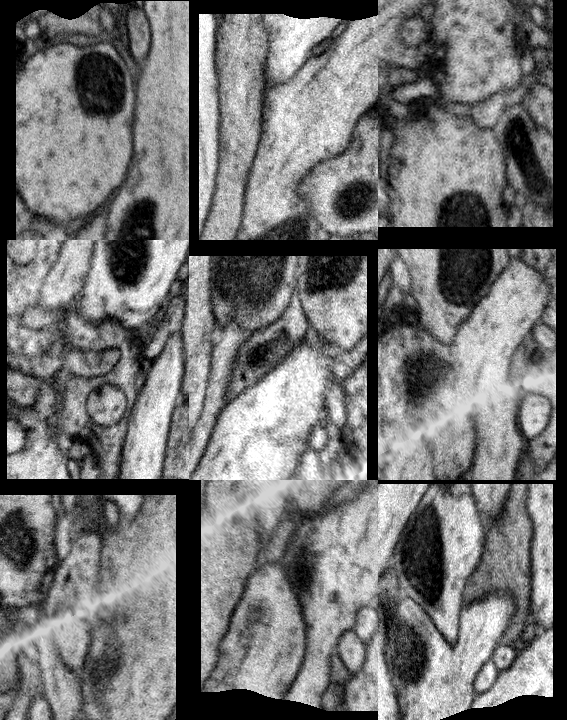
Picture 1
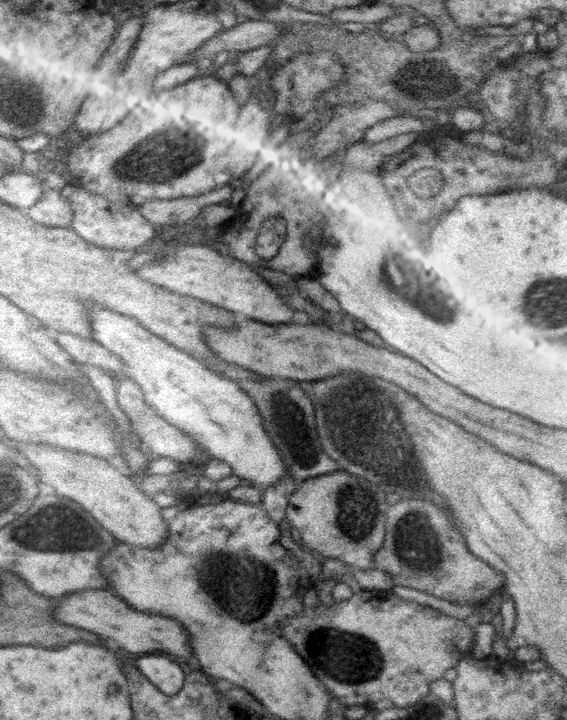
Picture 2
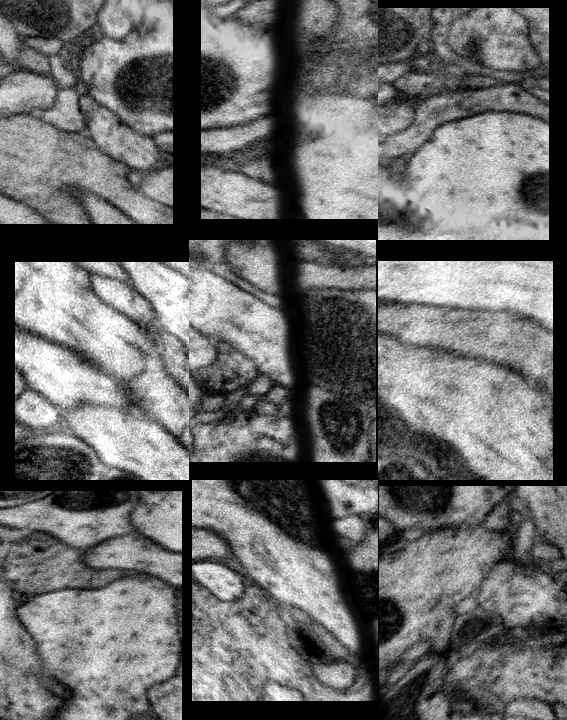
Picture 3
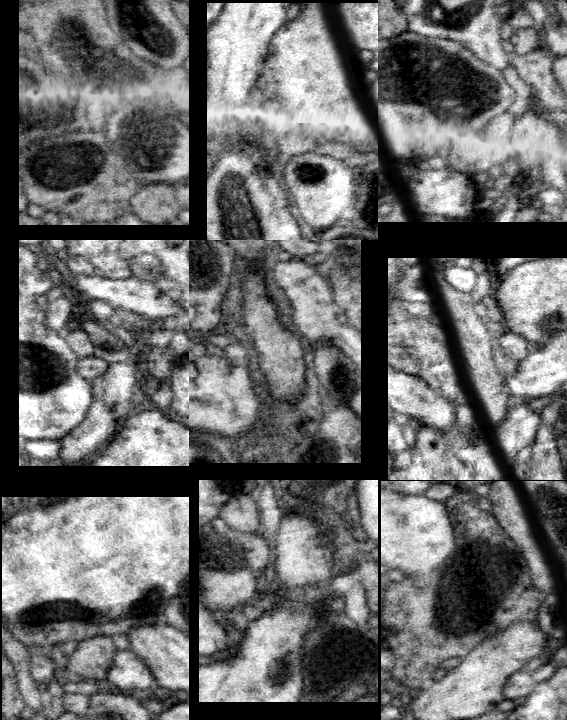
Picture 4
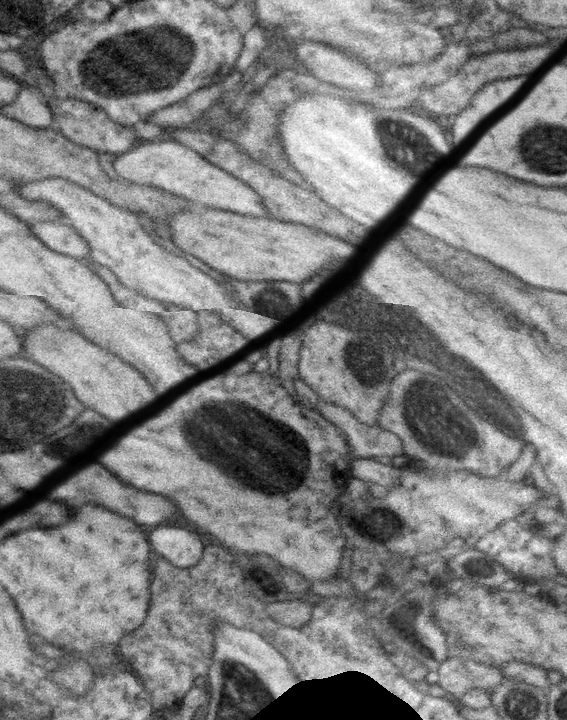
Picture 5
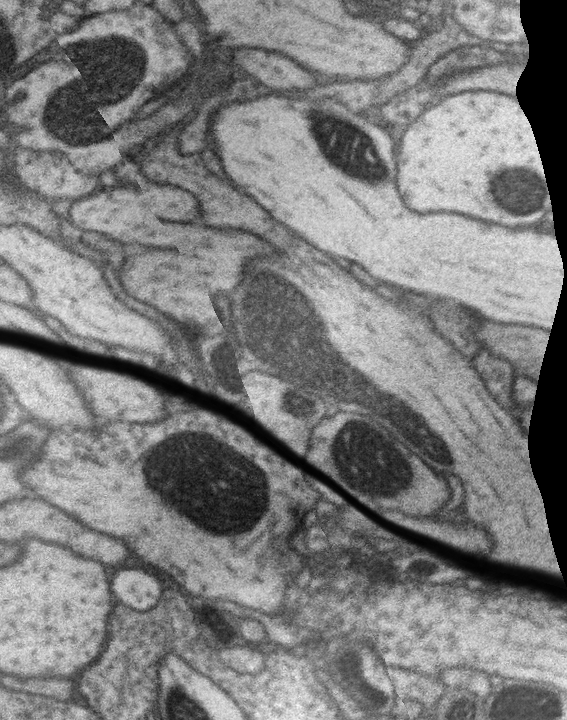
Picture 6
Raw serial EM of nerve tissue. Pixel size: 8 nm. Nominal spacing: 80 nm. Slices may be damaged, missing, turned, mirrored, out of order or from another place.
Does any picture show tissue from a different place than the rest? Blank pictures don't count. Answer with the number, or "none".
4

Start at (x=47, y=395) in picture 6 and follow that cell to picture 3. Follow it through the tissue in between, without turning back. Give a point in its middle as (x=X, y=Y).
(x=136, y=445)

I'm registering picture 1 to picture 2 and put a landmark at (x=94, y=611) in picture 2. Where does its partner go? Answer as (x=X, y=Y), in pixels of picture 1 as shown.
(x=490, y=494)

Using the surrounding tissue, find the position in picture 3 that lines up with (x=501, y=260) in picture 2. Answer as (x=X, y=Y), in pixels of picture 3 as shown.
(x=488, y=161)

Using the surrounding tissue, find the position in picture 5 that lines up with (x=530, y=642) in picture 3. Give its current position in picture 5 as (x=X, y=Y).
(x=522, y=597)

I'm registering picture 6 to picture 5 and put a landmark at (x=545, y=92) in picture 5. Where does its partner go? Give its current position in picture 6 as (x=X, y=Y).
(x=517, y=133)

